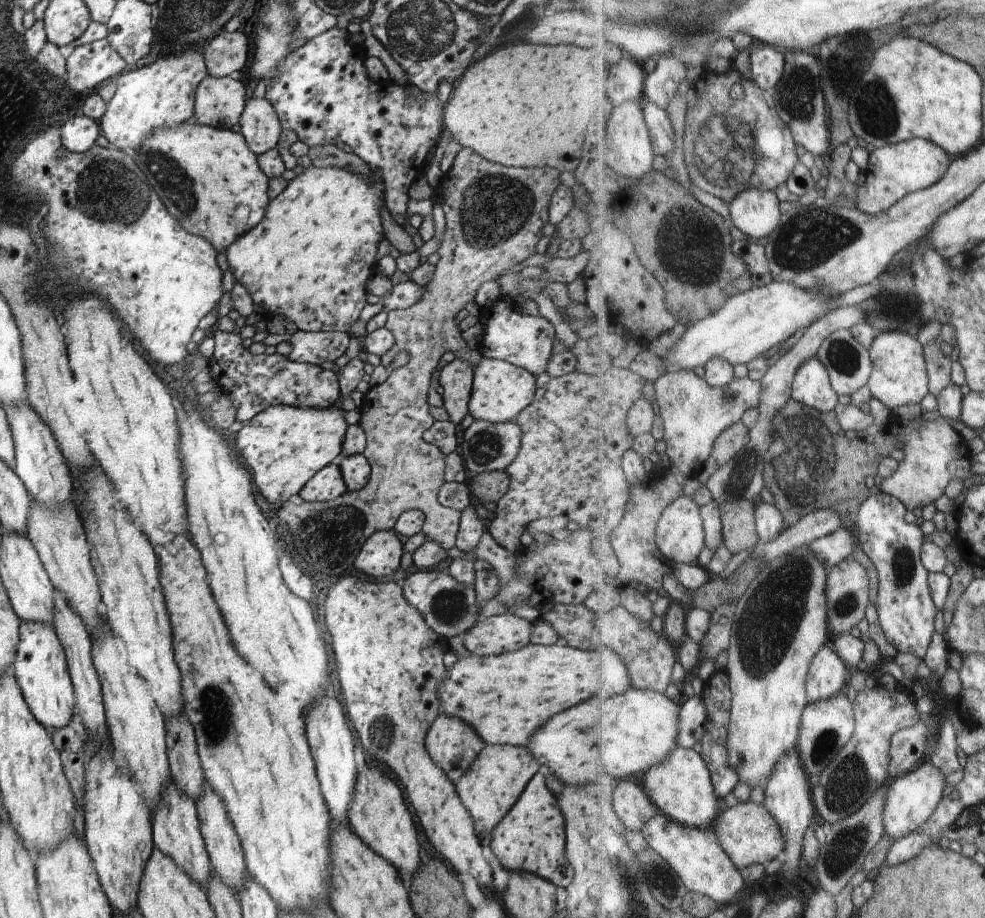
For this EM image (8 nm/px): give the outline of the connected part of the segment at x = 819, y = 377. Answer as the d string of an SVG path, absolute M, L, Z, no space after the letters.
M820 354L802 364L793 386L793 394L794 399L798 399L800 402L818 408L821 411L830 412L837 410L840 404L840 393L834 388L831 372L828 366L824 364L824 360L820 358Z

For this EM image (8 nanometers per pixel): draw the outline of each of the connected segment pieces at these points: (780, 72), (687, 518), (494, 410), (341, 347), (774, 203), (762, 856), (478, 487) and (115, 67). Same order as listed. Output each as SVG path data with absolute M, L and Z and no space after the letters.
M774 45L765 46L753 56L754 76L762 88L774 92L786 74L786 54Z
M692 495L681 496L668 507L659 524L658 543L666 556L676 563L698 564L702 552L708 548L707 528L702 506L692 498Z
M482 358L473 367L473 384L468 402L468 412L475 420L486 422L496 423L515 420L516 416L532 402L535 390L535 376L526 369L508 361Z
M296 331L289 343L292 350L288 360L312 365L335 362L346 352L350 342L348 333L340 331Z
M748 188L748 192L738 196L731 205L731 223L747 233L751 238L773 234L782 224L782 200L776 190Z
M753 801L740 802L735 807L727 808L721 813L715 828L724 848L733 856L734 862L742 868L751 867L756 863L768 864L772 860L782 859L786 850L786 834L778 818L772 814L765 803Z
M505 471L480 472L469 476L469 490L475 503L497 502L510 486L510 476Z
M108 39L80 44L66 59L68 86L76 92L100 87L108 78L124 73L127 62L110 46Z

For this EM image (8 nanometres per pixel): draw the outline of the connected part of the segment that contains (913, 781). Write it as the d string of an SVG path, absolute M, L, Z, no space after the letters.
M931 760L921 763L921 765L908 775L903 775L892 781L892 792L890 792L890 800L888 800L888 812L886 812L886 828L890 836L894 836L896 840L916 832L920 827L925 825L936 814L940 808L948 784L946 772L942 768L938 768Z

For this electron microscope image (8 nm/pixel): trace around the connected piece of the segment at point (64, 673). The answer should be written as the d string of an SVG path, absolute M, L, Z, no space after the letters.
M20 621L19 642L12 670L24 700L34 718L47 730L68 727L75 704L75 692L72 684L65 650L58 640L53 624L44 622Z

